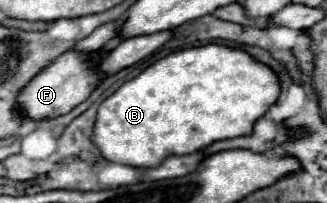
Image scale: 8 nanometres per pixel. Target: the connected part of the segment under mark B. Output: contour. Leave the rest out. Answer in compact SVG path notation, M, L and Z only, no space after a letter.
M217 43L189 47L155 61L141 75L125 81L113 95L109 95L97 109L91 141L101 151L101 157L111 163L141 169L157 167L165 155L189 155L201 151L201 147L207 147L209 143L245 135L245 131L249 131L249 127L265 115L277 97L279 81L275 73L245 51L229 49Z

